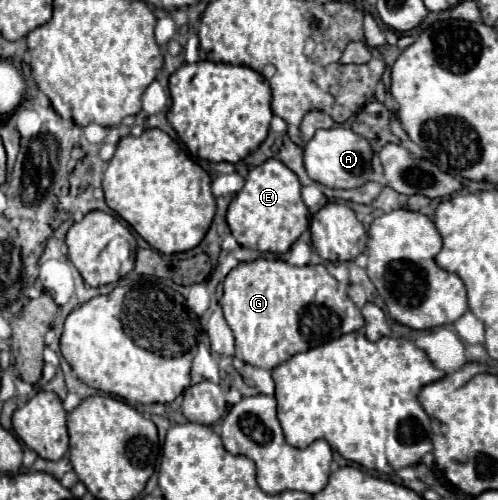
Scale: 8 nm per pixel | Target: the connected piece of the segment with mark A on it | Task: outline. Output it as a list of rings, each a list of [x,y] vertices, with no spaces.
[[[343,126],[319,130],[305,144],[305,152],[303,152],[303,162],[309,178],[329,188],[357,188],[373,180],[371,158],[373,158],[373,150],[369,142],[363,136],[357,136],[351,128],[343,128]]]

